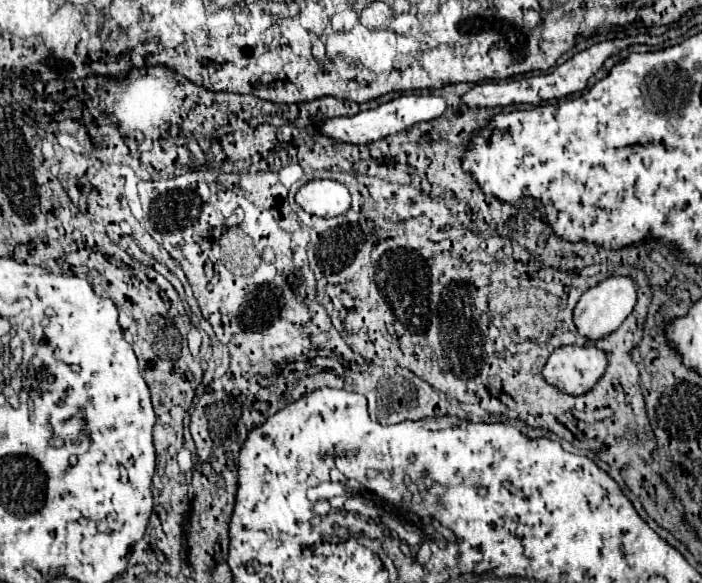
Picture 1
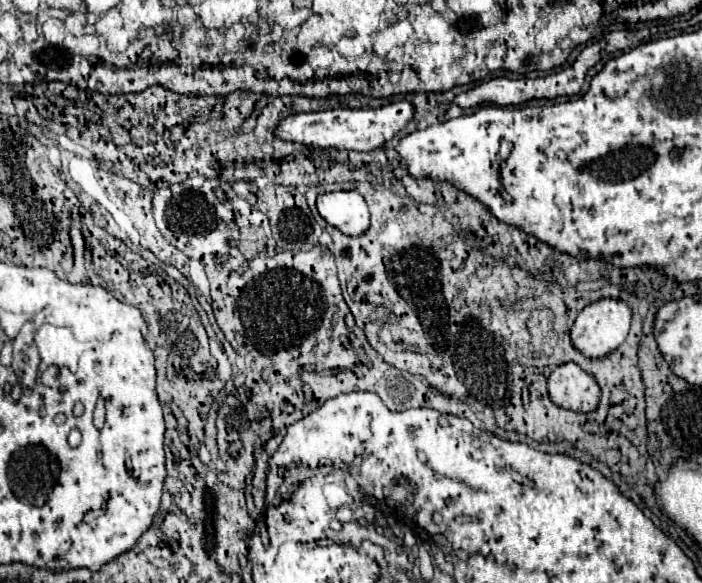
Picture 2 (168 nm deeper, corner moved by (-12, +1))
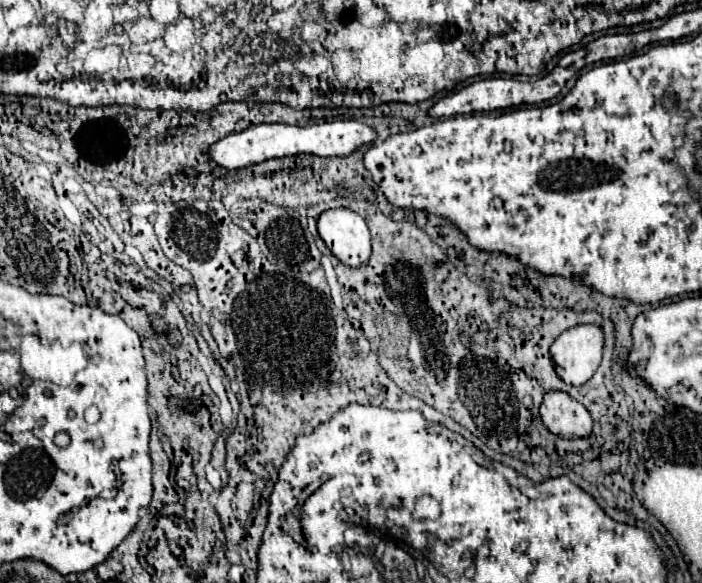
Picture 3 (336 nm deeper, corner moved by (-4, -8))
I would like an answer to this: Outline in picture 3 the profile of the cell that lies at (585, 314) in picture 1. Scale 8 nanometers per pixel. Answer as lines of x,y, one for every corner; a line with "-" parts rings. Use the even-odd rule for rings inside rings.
578,325
564,331
550,347
558,377
574,387
584,385
600,365
604,335
596,325

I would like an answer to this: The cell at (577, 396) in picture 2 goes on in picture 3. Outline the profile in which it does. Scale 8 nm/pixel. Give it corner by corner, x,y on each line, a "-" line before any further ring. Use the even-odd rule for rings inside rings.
550,391
546,393
540,415
544,425
558,437
588,437
592,433
592,417
582,403
572,399
568,393

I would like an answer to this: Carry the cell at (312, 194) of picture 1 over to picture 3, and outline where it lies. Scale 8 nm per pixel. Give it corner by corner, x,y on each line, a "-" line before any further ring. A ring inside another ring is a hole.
328,209
318,219
318,233
326,247
348,267
368,263
372,255
370,231
364,219
350,209

